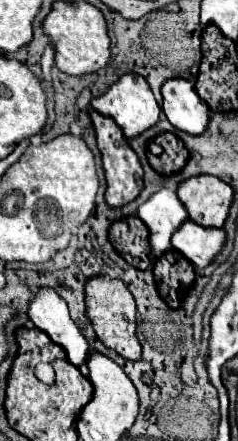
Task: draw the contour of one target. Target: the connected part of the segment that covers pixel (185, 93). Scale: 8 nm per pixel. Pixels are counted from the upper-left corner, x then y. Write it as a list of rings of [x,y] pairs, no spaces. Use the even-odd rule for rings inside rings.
[[[171,79],[163,85],[163,113],[169,123],[189,135],[201,135],[209,125],[209,107],[187,79]]]

